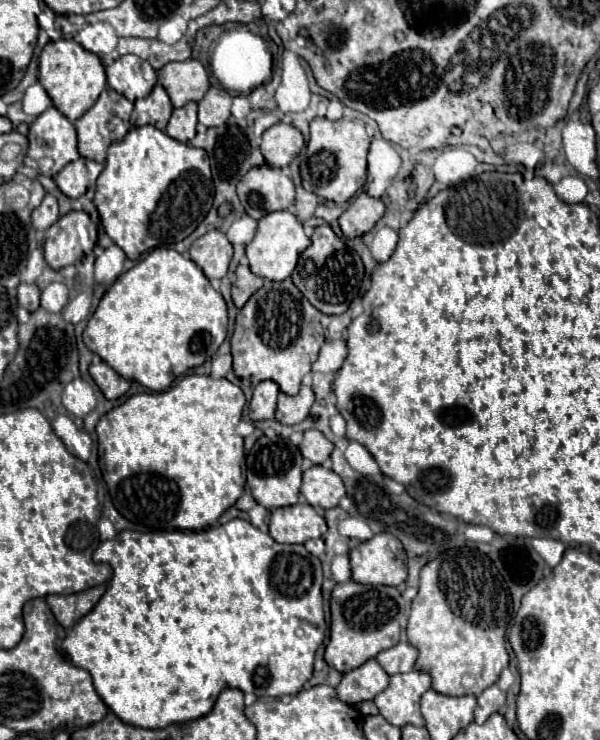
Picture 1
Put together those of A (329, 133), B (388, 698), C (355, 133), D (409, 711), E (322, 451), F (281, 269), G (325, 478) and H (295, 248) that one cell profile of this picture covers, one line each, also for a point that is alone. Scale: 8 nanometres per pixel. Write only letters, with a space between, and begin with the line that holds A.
A C
B D
E
F H
G

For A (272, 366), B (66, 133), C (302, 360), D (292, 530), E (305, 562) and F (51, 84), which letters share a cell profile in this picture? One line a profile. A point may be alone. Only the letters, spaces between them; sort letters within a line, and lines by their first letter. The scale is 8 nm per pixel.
A C
B
D
E
F

